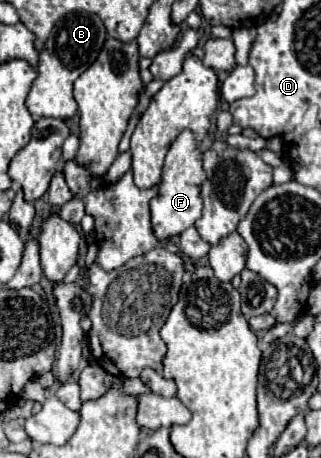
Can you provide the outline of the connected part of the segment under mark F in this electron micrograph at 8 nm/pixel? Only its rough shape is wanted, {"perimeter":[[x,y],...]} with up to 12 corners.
{"perimeter":[[185,129],[169,147],[151,199],[159,239],[203,211],[203,149]]}

